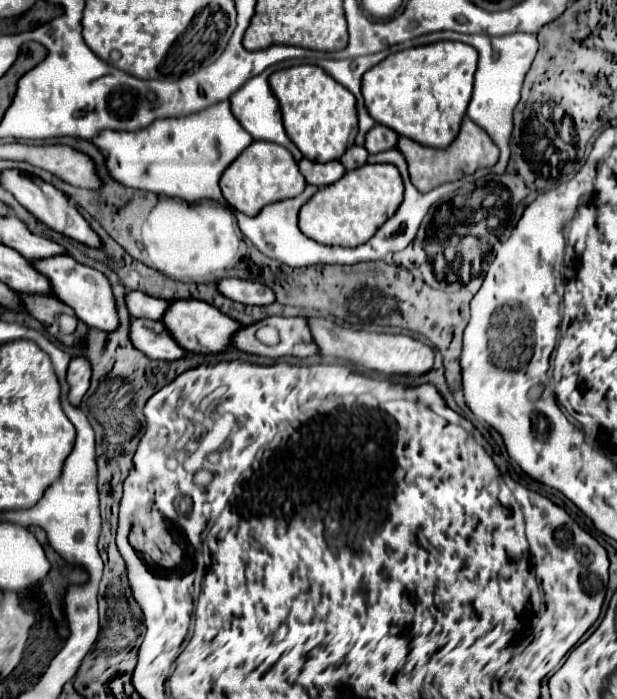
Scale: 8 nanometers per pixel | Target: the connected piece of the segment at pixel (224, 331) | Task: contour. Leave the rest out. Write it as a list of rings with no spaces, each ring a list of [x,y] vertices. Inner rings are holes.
[[[174,300],[170,302],[170,312],[166,314],[166,320],[162,320],[166,328],[170,328],[174,340],[178,338],[178,344],[190,354],[222,354],[232,346],[232,336],[242,328],[240,322],[232,320],[230,316],[222,314],[216,306],[210,306],[202,300]]]

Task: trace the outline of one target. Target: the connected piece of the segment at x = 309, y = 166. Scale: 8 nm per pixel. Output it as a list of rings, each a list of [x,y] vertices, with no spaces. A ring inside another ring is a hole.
[[[302,158],[298,162],[298,166],[300,166],[300,172],[306,178],[306,182],[314,184],[318,188],[340,180],[342,174],[346,172],[344,166],[338,160],[332,160],[332,162],[312,162],[308,158]]]

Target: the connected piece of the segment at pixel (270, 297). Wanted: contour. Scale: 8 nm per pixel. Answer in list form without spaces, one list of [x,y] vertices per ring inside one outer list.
[[[222,278],[216,282],[216,290],[240,304],[256,304],[256,306],[266,306],[274,302],[274,292],[266,288],[264,284],[242,280],[242,278]]]

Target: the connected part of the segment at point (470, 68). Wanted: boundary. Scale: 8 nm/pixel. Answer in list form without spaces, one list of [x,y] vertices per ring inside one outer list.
[[[436,42],[390,54],[362,76],[362,96],[370,116],[418,144],[446,148],[466,114],[478,52],[462,42]]]

